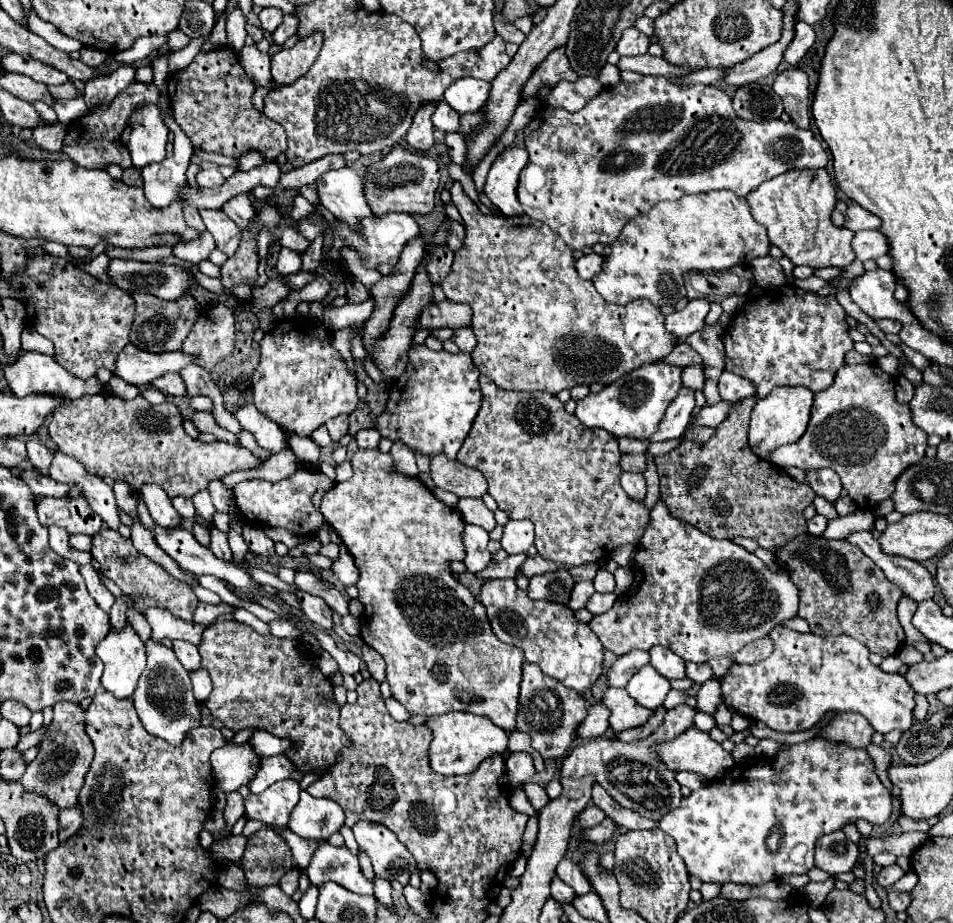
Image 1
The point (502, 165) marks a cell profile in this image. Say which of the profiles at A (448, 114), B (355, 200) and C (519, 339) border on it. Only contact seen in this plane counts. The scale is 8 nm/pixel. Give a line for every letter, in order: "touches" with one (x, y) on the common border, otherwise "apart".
A: apart
B: apart
C: touches (513, 215)

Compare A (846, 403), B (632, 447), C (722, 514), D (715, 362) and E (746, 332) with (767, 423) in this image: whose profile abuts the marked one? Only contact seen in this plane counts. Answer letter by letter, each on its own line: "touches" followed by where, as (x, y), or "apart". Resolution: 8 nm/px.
A: touches (802, 434)
B: apart
C: touches (748, 434)
D: apart
E: touches (786, 385)

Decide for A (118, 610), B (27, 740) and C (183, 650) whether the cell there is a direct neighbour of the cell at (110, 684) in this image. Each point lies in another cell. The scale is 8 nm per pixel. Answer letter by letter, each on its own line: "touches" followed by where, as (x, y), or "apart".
A: touches (120, 629)
B: apart
C: apart

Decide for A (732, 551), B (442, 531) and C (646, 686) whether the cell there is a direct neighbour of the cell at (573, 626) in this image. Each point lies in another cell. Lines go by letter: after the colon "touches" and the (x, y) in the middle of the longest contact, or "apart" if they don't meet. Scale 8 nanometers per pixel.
A: touches (596, 635)
B: touches (496, 635)
C: apart

